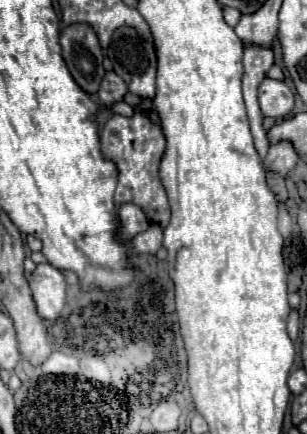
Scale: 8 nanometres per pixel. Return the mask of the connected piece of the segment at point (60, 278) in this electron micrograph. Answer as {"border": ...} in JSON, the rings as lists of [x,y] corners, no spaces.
{"border":[[[41,263],[29,275],[29,285],[33,289],[39,315],[43,319],[57,319],[67,299],[65,275],[57,267],[51,267],[49,263]]]}

